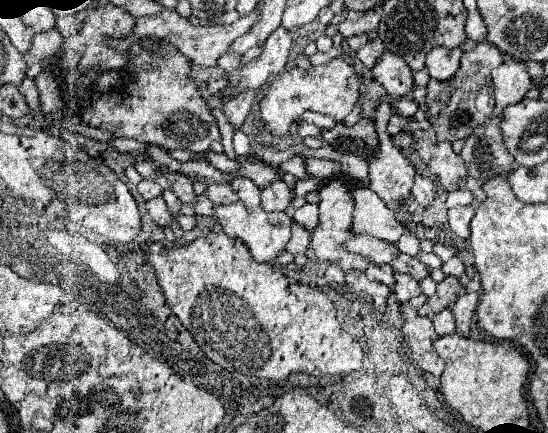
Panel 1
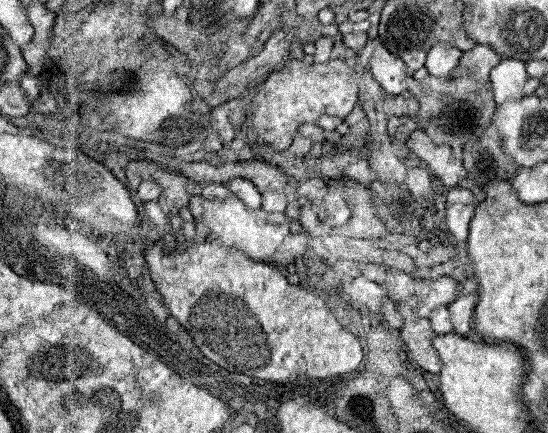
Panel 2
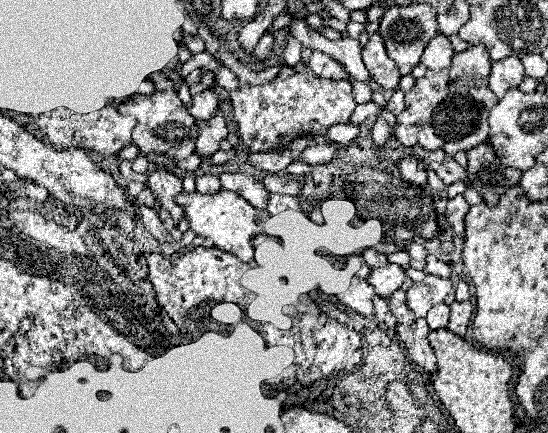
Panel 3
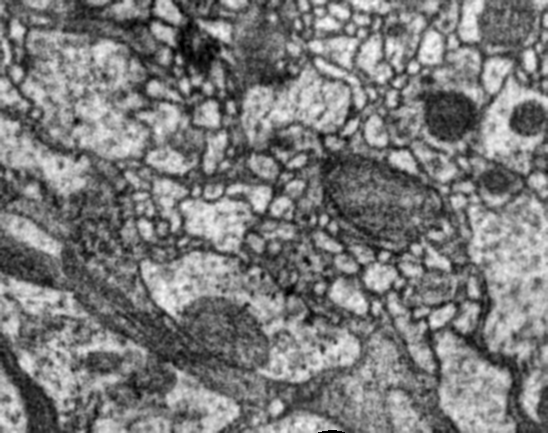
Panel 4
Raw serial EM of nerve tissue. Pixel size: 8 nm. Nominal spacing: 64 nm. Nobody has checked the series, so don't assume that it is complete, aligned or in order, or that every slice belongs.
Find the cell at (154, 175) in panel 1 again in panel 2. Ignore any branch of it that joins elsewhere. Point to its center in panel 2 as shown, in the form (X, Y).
(138, 168)

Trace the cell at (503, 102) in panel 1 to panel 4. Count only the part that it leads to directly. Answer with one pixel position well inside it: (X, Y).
(495, 70)

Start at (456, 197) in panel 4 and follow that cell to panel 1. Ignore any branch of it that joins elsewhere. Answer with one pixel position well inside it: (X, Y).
(459, 219)

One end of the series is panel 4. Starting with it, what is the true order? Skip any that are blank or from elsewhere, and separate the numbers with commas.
4, 3, 2, 1

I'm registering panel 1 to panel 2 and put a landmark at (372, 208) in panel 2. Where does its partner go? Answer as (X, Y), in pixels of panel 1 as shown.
(372, 208)

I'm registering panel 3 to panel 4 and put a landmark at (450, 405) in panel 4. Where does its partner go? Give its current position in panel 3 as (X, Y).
(447, 399)

